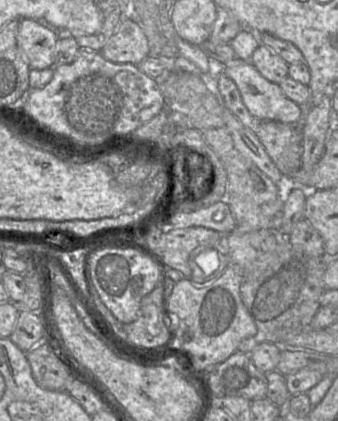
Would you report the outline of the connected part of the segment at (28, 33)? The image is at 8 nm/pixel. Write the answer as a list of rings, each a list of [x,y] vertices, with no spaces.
[[[20,19],[18,46],[31,69],[53,68],[53,52],[58,40],[59,32],[44,22]]]

